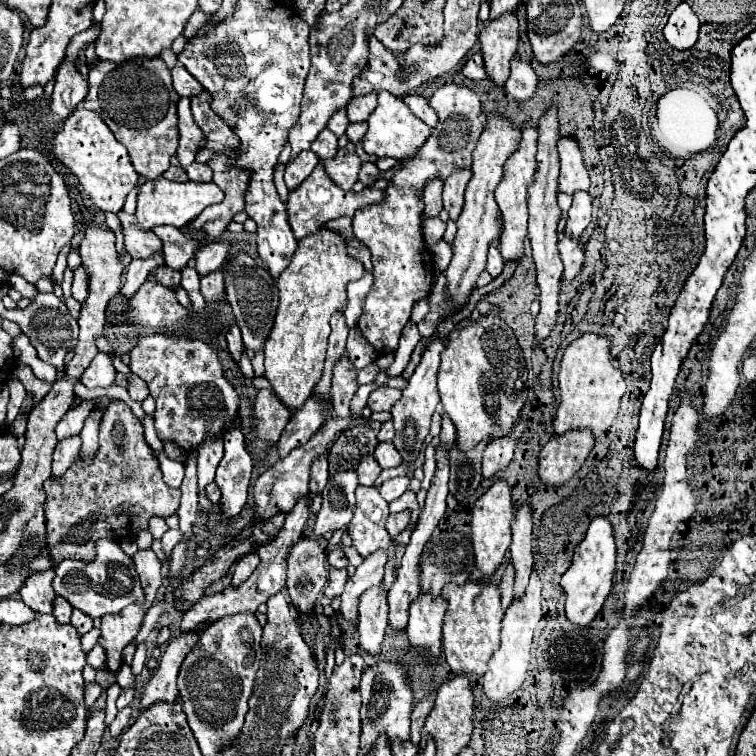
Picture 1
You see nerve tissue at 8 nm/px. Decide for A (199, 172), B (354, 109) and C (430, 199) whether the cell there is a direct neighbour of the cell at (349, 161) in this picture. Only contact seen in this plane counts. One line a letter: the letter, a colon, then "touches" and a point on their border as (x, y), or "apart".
A: apart
B: apart
C: apart

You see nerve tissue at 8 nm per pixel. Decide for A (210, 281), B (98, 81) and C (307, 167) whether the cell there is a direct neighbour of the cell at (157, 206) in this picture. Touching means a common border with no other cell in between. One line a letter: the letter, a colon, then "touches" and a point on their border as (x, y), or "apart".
A: apart
B: touches (154, 179)
C: apart

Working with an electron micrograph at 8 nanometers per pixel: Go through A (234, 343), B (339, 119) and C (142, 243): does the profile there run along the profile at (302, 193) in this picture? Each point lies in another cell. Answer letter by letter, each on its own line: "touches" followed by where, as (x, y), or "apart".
A: apart
B: apart
C: apart

